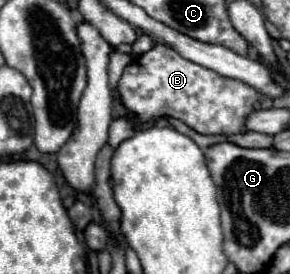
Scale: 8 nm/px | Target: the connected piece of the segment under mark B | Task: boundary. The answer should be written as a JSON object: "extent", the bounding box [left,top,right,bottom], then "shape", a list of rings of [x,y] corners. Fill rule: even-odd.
{"extent":[109,44,259,150],"shape":[[[157,44],[153,50],[145,52],[143,56],[139,56],[137,60],[133,60],[129,66],[125,66],[123,70],[123,76],[117,84],[117,92],[119,92],[119,98],[125,106],[127,112],[131,112],[133,116],[129,118],[115,118],[109,126],[109,146],[113,150],[117,150],[117,146],[131,138],[135,134],[135,122],[155,122],[159,118],[165,118],[165,116],[171,116],[171,118],[177,118],[181,122],[185,122],[189,128],[197,130],[199,134],[237,134],[237,132],[245,132],[243,128],[243,122],[247,118],[247,114],[253,110],[253,104],[257,102],[259,98],[259,92],[251,86],[247,86],[245,82],[241,80],[235,80],[235,78],[225,78],[205,66],[199,66],[183,56],[179,56],[173,48],[165,46],[165,44]]]}

